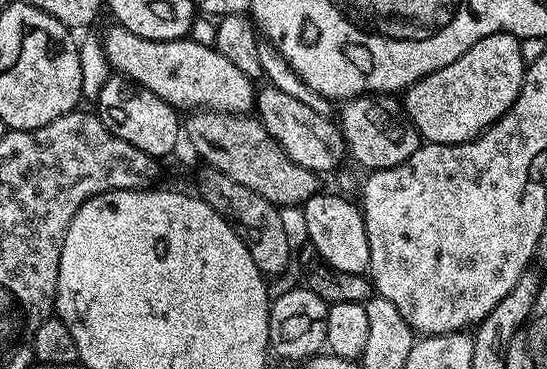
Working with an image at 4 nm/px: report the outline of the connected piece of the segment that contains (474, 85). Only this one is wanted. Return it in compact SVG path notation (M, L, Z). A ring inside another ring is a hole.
M490 34L473 44L453 64L408 86L402 95L406 117L427 142L444 141L443 114L451 117L451 130L456 139L470 140L482 134L502 116L518 94L525 63L519 47L520 39L513 34Z

